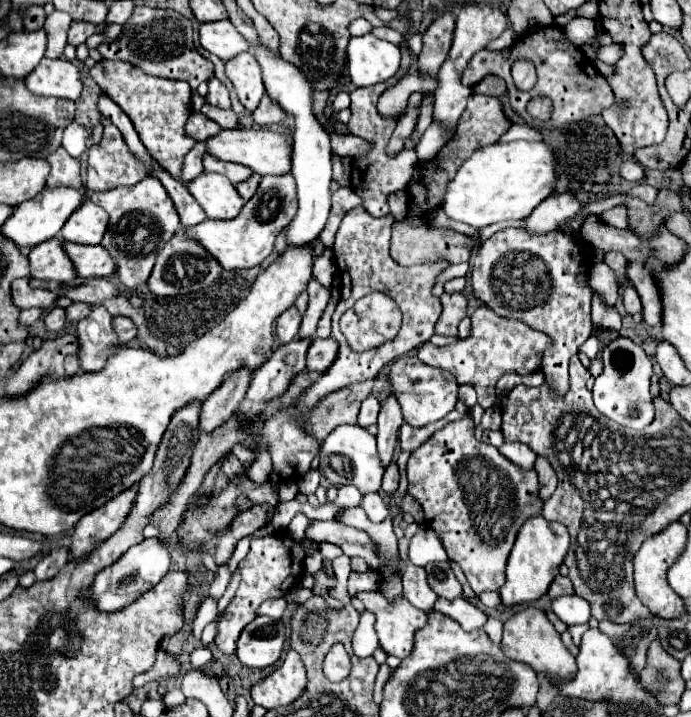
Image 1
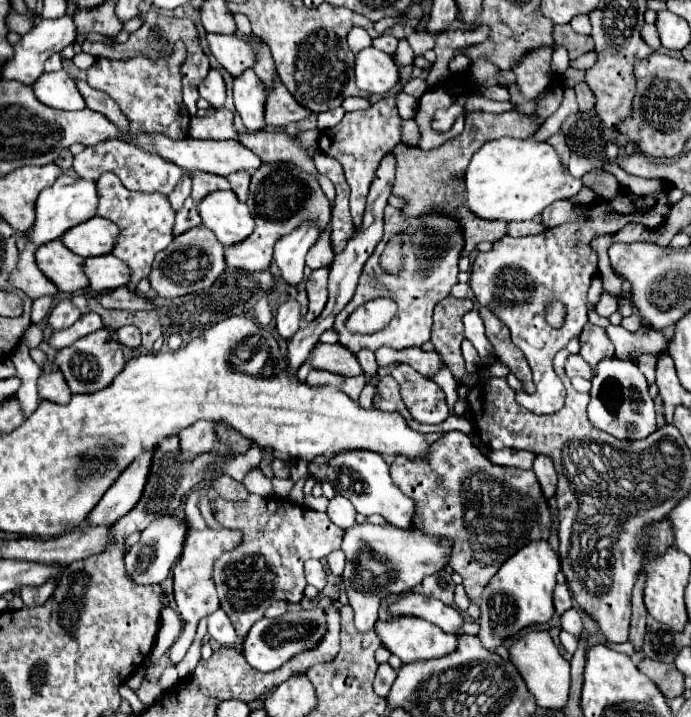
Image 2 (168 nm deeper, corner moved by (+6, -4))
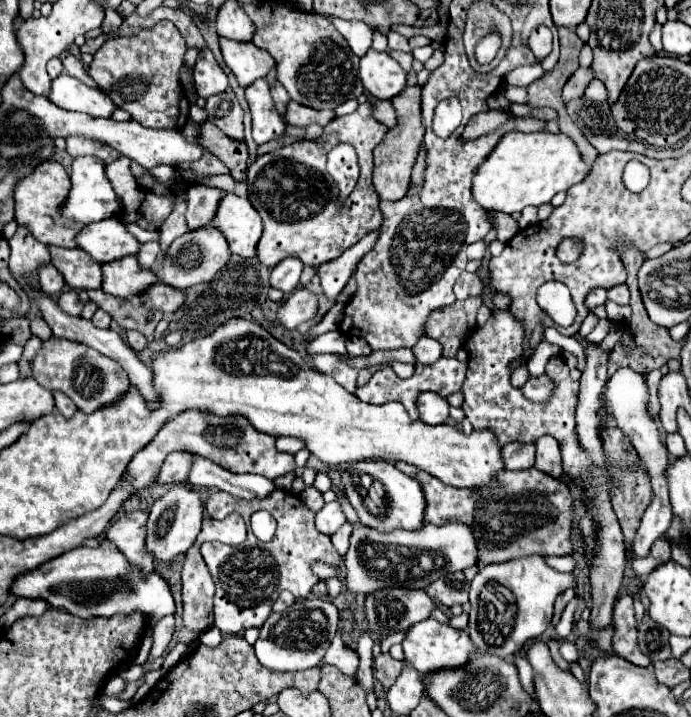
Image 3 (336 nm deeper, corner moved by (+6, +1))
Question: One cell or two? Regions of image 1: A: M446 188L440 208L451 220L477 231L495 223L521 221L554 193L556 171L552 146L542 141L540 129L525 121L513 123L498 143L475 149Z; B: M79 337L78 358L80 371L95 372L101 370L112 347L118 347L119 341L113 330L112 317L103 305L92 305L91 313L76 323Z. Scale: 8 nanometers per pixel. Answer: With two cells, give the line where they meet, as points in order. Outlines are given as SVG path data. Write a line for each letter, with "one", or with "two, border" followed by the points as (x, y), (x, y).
A: two, border (541, 141), (519, 139), (498, 143)
B: one

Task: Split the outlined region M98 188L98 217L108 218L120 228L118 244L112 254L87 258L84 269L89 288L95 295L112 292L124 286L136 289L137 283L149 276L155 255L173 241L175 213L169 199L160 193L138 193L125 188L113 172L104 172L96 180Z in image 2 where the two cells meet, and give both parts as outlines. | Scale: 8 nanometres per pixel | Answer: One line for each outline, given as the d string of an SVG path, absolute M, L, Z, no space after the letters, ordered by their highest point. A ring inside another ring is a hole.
M113 172L101 174L96 184L98 217L108 218L120 228L119 241L112 254L129 265L131 276L128 289L136 289L137 283L149 276L155 255L173 241L175 213L164 194L131 191L123 186L121 179Z
M107 254L104 257L87 258L85 275L89 278L89 288L95 295L112 292L130 282L130 268L124 260L120 260L114 254Z

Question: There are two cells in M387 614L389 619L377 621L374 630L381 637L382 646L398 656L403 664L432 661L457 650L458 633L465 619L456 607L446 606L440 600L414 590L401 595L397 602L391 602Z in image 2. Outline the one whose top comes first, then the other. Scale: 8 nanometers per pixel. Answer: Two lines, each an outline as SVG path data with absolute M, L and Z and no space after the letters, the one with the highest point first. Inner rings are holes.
M418 590L401 595L397 602L387 606L388 618L416 617L431 622L447 633L460 633L464 618L456 607L446 606L440 600L425 596Z
M416 617L390 618L384 622L377 621L374 630L381 637L382 646L394 656L398 656L403 664L412 665L412 662L442 658L455 652L458 646L458 633L447 633L431 622Z

